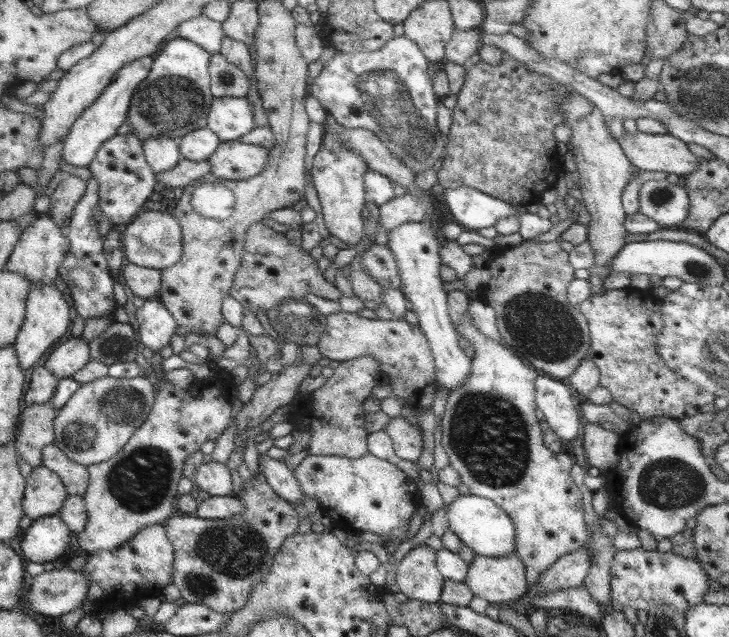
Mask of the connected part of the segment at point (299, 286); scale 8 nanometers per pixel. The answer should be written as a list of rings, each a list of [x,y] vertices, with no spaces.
[[[262,221],[248,227],[242,266],[231,288],[232,298],[236,298],[243,308],[257,314],[267,312],[287,300],[304,301],[307,294],[335,301],[342,297],[337,287],[326,281],[310,253],[304,253],[301,246],[288,244],[285,233],[274,231]]]

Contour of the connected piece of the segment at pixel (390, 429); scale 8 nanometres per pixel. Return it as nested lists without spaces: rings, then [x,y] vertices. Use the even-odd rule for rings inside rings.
[[[397,416],[390,419],[384,430],[392,439],[396,456],[408,462],[418,461],[424,448],[422,429],[418,424],[413,424],[407,417]]]

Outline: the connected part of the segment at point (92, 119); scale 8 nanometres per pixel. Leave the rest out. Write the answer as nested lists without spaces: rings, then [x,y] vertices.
[[[144,56],[134,60],[120,68],[112,77],[112,82],[104,89],[104,92],[89,106],[71,127],[69,134],[64,138],[62,158],[64,162],[72,166],[88,166],[94,160],[96,153],[104,142],[110,140],[118,133],[118,128],[126,124],[131,100],[138,85],[144,81],[154,63],[154,57]]]

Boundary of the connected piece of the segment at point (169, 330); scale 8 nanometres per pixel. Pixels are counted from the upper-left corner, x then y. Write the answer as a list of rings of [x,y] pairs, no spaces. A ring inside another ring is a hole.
[[[144,301],[143,306],[137,308],[135,316],[139,324],[141,344],[153,351],[161,350],[170,344],[178,321],[163,301]]]

